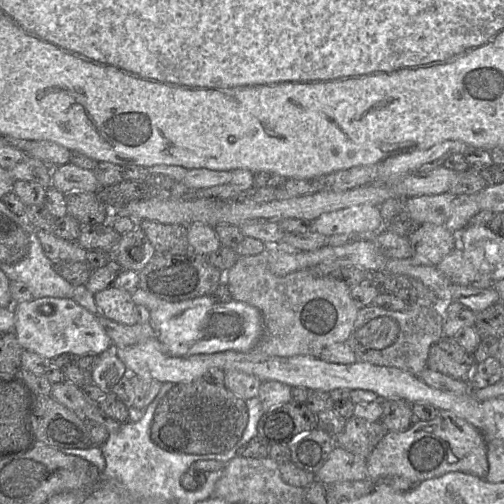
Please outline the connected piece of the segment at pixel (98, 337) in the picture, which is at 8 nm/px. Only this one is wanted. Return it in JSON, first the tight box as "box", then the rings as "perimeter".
{"box":[13,297,115,359],"perimeter":[[[43,297],[13,304],[15,325],[13,333],[23,350],[38,354],[45,359],[52,359],[61,354],[69,354],[76,358],[87,355],[101,355],[115,347],[98,321],[98,318],[71,298]]]}

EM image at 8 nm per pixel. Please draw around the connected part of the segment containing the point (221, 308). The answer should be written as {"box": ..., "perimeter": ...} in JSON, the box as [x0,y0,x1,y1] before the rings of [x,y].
{"box":[156,299,263,357],"perimeter":[[[232,299],[229,302],[187,309],[169,319],[156,337],[172,356],[188,357],[227,350],[249,352],[256,346],[262,334],[263,320],[260,311],[247,303]]]}

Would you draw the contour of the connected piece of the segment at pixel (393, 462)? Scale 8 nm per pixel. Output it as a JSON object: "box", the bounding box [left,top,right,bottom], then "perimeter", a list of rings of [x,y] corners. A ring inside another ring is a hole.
{"box":[366,410,489,485],"perimeter":[[[446,410],[439,411],[432,420],[414,420],[404,432],[388,432],[370,454],[366,466],[368,479],[375,483],[396,476],[414,485],[455,471],[486,479],[489,469],[487,445],[481,432]]]}

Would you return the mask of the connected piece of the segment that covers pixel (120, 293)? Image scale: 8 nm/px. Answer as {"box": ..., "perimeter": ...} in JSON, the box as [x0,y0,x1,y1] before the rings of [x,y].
{"box":[94,287,136,325],"perimeter":[[[110,287],[94,294],[94,301],[103,316],[124,325],[136,324],[135,303],[131,292]]]}

